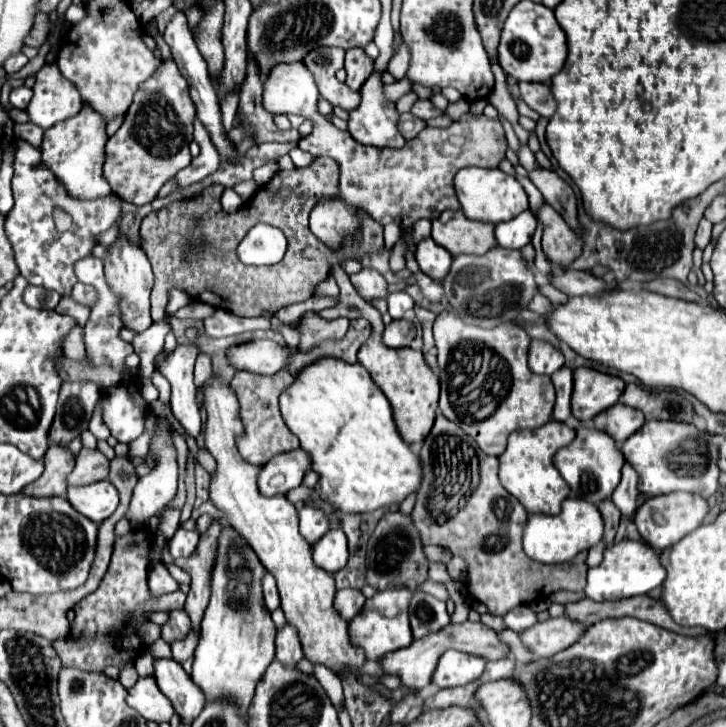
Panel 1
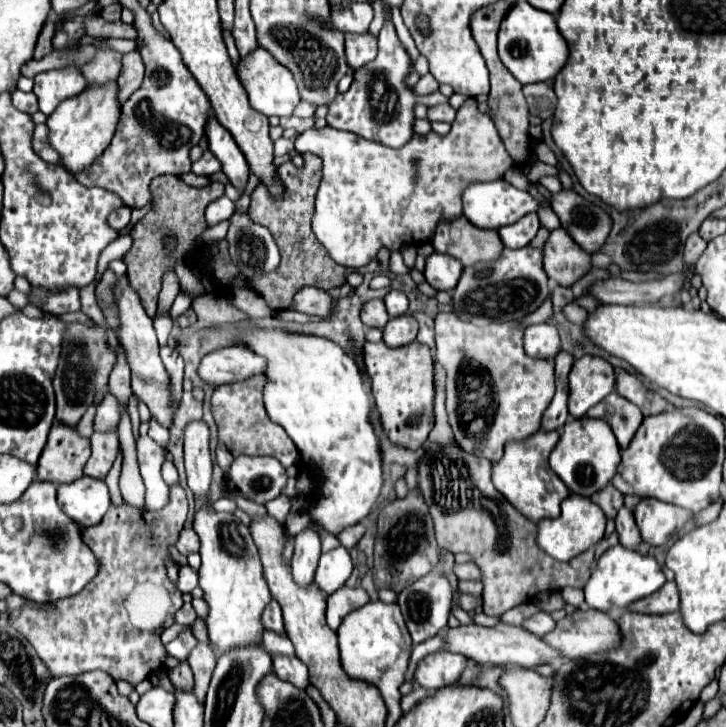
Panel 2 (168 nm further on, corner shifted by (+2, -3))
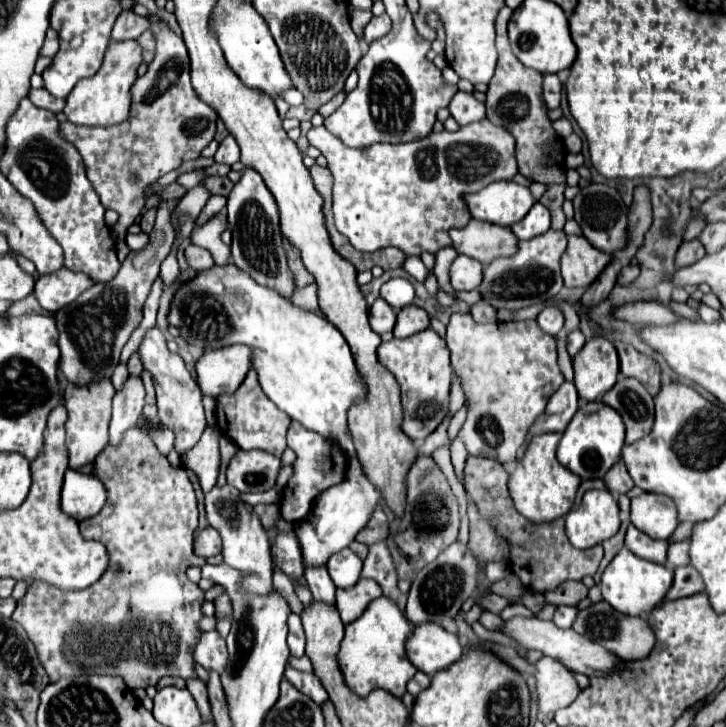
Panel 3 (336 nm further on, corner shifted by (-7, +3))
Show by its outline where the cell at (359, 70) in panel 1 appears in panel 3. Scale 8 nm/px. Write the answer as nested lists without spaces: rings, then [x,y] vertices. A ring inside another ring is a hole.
[[[382,14],[382,16],[374,16],[374,18],[372,18],[372,20],[366,24],[362,40],[364,40],[366,44],[372,44],[374,40],[378,40],[378,38],[386,36],[386,32],[388,32],[390,28],[392,28],[392,22],[390,22],[388,14]]]

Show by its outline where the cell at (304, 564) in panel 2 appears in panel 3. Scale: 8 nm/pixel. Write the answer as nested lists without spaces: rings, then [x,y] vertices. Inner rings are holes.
[[[326,566],[306,568],[304,578],[306,578],[306,582],[308,582],[308,588],[310,588],[314,600],[334,604],[334,590],[336,590],[336,586],[334,586],[334,582],[330,580],[330,574],[328,574]]]

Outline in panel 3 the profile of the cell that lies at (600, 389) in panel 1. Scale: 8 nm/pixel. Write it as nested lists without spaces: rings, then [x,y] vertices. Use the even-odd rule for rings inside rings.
[[[592,338],[574,356],[574,384],[578,396],[586,402],[596,402],[618,380],[618,354],[612,342]]]

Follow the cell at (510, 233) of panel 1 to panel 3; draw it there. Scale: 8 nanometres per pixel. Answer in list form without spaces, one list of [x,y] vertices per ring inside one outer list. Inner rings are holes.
[[[538,202],[532,206],[532,210],[528,212],[528,216],[524,220],[512,224],[510,228],[518,240],[528,240],[528,238],[540,236],[550,228],[550,212],[546,206],[542,206]]]

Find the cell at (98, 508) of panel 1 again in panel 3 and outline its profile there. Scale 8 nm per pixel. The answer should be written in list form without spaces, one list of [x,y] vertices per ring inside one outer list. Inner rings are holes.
[[[66,470],[60,506],[68,516],[76,518],[78,522],[84,518],[92,518],[104,508],[106,500],[108,492],[94,474]]]

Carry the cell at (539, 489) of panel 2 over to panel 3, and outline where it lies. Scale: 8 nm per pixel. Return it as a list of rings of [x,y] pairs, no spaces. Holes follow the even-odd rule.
[[[552,432],[552,434],[540,434],[534,436],[522,454],[522,458],[516,460],[516,468],[510,474],[508,480],[508,490],[514,500],[516,510],[526,516],[530,522],[552,522],[556,518],[562,518],[564,514],[570,512],[576,492],[580,486],[580,478],[572,474],[568,468],[564,468],[556,460],[556,448],[560,442],[562,434]]]

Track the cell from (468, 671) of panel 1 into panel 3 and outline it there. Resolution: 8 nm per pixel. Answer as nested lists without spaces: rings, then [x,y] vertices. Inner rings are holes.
[[[436,624],[416,626],[408,640],[410,662],[428,676],[450,668],[456,660],[462,658],[462,654],[464,648],[460,646],[458,636]]]

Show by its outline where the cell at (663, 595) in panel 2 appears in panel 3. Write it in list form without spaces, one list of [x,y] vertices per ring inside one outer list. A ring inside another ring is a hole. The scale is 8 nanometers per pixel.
[[[680,566],[674,570],[674,582],[666,594],[666,600],[678,600],[678,598],[698,594],[704,590],[702,586],[704,586],[702,578],[698,578],[692,566]]]

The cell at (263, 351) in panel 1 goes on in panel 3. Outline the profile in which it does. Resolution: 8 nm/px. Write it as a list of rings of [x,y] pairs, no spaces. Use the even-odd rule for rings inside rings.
[[[226,346],[218,350],[208,350],[196,364],[198,386],[202,394],[212,398],[220,394],[232,394],[248,370],[252,368],[252,352],[248,346]]]

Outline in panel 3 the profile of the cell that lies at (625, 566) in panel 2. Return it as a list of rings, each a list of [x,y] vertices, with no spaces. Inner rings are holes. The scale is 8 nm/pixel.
[[[622,548],[614,560],[606,566],[604,574],[602,574],[602,596],[604,600],[614,606],[616,610],[630,614],[630,616],[646,616],[656,604],[660,604],[668,592],[668,588],[672,586],[672,578],[674,572],[668,570],[664,564],[656,564],[656,562],[648,562],[644,558],[638,558],[636,554],[632,554],[628,548]]]

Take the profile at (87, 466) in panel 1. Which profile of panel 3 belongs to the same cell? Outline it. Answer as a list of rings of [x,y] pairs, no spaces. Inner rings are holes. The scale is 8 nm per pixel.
[[[128,378],[122,392],[112,400],[112,420],[110,420],[110,444],[118,446],[124,432],[136,426],[144,406],[144,384],[140,378]]]

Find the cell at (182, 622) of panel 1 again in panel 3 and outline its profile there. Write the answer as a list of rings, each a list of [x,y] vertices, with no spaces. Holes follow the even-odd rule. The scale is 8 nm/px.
[[[202,632],[196,646],[192,648],[192,656],[198,664],[202,664],[206,670],[216,670],[222,672],[226,666],[226,640],[216,632]]]

